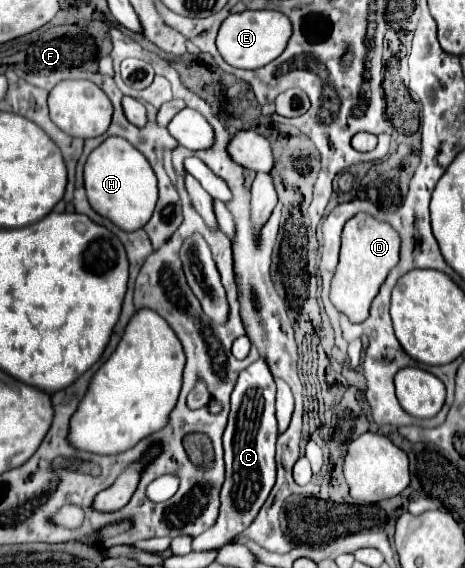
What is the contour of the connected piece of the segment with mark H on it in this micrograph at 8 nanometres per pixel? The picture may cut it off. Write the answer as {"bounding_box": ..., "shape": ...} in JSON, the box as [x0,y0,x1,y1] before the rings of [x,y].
{"bounding_box":[84,137,158,231],"shape":[[[108,137],[90,153],[84,167],[84,187],[92,209],[124,231],[144,227],[158,201],[156,175],[148,159],[122,137]]]}

